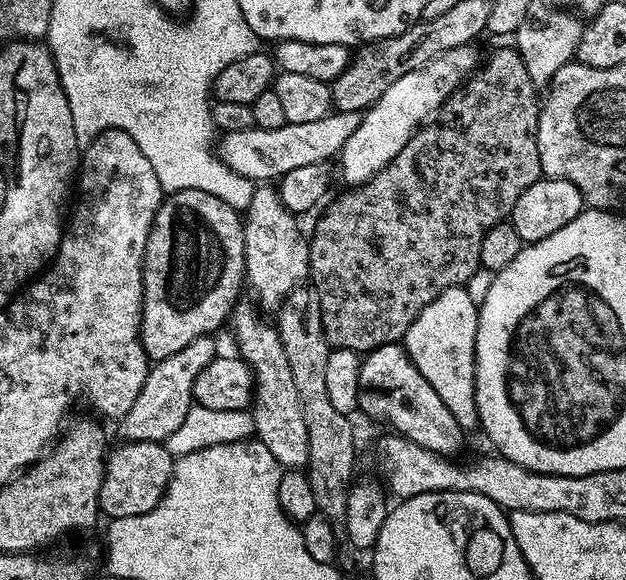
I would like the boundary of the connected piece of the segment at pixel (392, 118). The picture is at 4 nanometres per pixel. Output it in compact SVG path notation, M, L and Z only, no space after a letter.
M472 44L450 48L450 52L442 52L442 56L430 60L422 68L414 68L414 72L406 72L406 76L394 80L394 84L390 84L390 88L386 88L386 92L382 92L382 96L377 102L363 113L354 136L350 136L350 140L346 140L346 144L340 149L338 174L339 177L340 174L344 177L343 185L345 187L361 186L363 182L370 181L379 170L386 168L386 164L390 164L390 160L394 160L394 156L398 156L398 152L402 152L402 148L406 148L406 144L416 135L416 131L421 126L429 120L435 119L455 90L459 90L469 75L477 69L476 48Z

